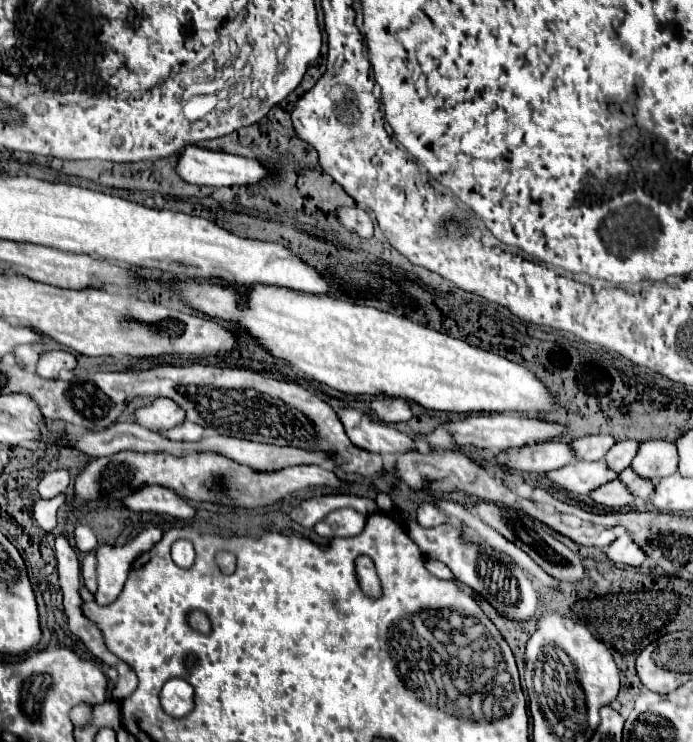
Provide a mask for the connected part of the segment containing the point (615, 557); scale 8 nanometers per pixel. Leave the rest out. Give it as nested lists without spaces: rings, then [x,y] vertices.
[[[624,533],[620,537],[616,537],[606,549],[604,549],[606,557],[618,565],[618,567],[630,567],[630,569],[636,569],[640,567],[640,563],[646,559],[644,551],[640,547],[636,547],[630,537]]]

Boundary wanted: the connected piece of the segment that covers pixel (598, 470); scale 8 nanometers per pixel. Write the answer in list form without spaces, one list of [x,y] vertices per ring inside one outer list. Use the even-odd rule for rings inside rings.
[[[594,461],[594,463],[572,463],[572,465],[564,465],[556,471],[548,471],[544,473],[546,479],[550,479],[554,485],[558,485],[564,491],[572,491],[572,493],[590,493],[592,489],[596,489],[598,485],[604,485],[612,479],[618,477],[618,473],[612,473],[610,469],[606,469],[606,465],[602,461]]]

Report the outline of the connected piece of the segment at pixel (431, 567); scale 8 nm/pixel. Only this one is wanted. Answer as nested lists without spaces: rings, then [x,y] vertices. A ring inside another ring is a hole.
[[[426,559],[426,569],[428,569],[432,575],[443,580],[452,580],[454,578],[450,569],[439,560]]]

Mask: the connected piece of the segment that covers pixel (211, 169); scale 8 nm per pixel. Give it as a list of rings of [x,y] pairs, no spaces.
[[[188,145],[180,157],[178,163],[174,165],[176,173],[186,181],[186,183],[194,183],[194,185],[212,185],[212,187],[222,187],[222,185],[248,185],[248,183],[256,183],[260,179],[266,177],[266,169],[252,159],[244,159],[238,155],[228,155],[222,151],[208,151],[196,145]]]

